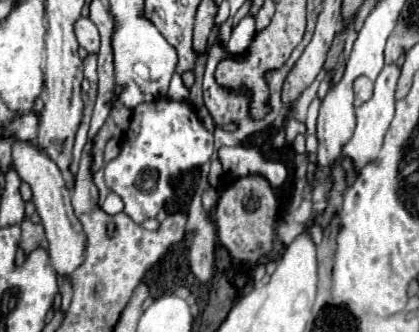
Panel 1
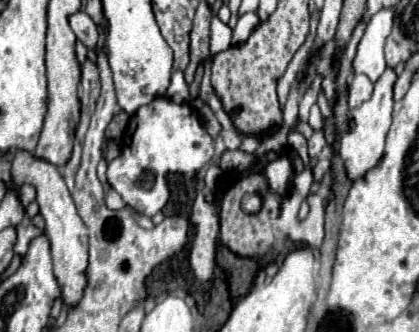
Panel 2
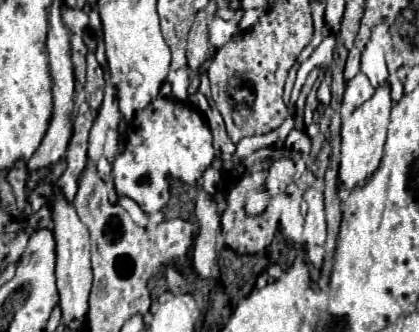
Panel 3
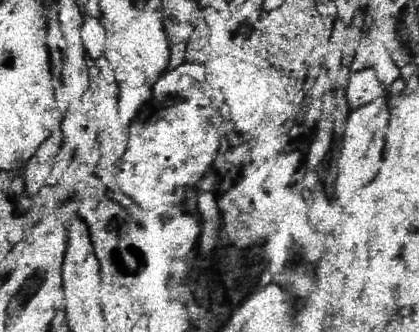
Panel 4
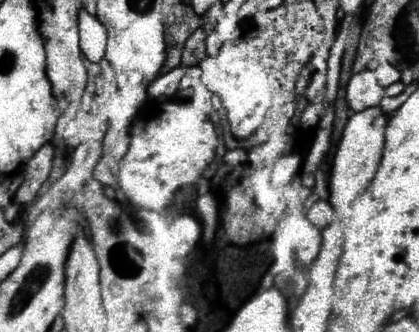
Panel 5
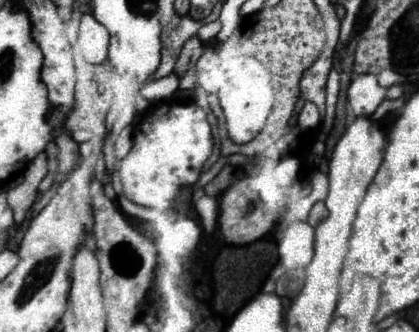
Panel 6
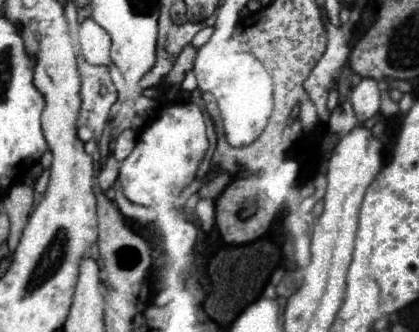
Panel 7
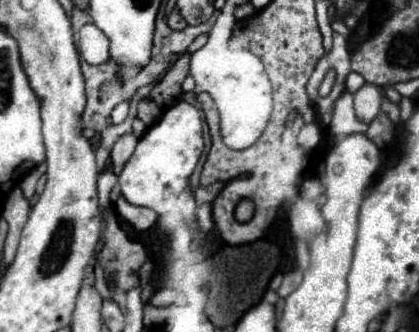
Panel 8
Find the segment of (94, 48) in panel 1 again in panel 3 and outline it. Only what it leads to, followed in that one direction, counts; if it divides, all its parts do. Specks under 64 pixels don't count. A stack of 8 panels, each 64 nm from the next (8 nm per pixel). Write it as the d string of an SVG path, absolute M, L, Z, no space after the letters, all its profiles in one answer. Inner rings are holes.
M62 6L60 16L62 16L64 26L66 26L70 32L82 34L82 32L88 28L88 16L86 16L86 12L82 12L82 10L76 8L76 6Z

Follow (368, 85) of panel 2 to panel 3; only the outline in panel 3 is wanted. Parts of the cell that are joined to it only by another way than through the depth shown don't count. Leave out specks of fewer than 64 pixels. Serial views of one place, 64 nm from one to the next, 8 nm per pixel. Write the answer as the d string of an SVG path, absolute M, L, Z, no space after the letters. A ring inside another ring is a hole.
M360 72L360 74L356 74L354 78L350 78L348 82L346 82L346 92L344 92L344 108L346 110L354 110L356 106L360 106L360 104L364 104L366 100L370 100L372 98L372 94L374 94L374 86L368 82L368 78Z

